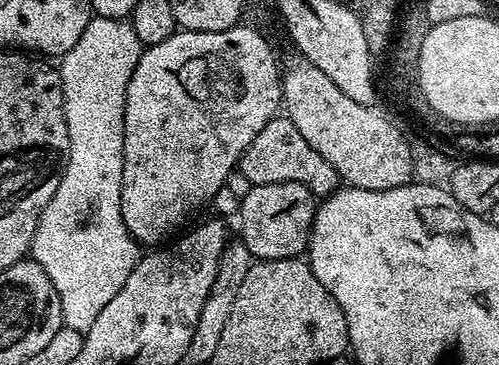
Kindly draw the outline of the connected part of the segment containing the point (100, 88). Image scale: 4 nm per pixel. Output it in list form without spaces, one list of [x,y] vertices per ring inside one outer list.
[[[91,16],[80,43],[60,58],[62,106],[66,108],[66,126],[70,151],[65,158],[66,170],[57,178],[52,199],[38,220],[34,242],[30,245],[32,259],[44,267],[52,287],[60,295],[62,319],[67,329],[85,335],[96,323],[96,315],[108,307],[108,299],[124,287],[124,279],[132,275],[140,256],[140,246],[122,218],[122,156],[124,155],[124,107],[132,71],[144,46],[136,39],[129,20],[116,17]]]

